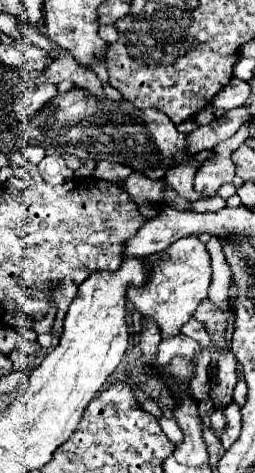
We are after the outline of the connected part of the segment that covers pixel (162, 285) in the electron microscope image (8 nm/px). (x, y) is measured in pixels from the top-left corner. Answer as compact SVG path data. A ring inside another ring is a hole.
M188 236L174 242L158 256L160 260L156 260L156 272L152 272L152 280L148 280L148 290L128 292L128 300L132 300L142 318L158 324L162 338L172 338L194 316L196 306L208 294L208 286L212 280L210 254L196 236Z

